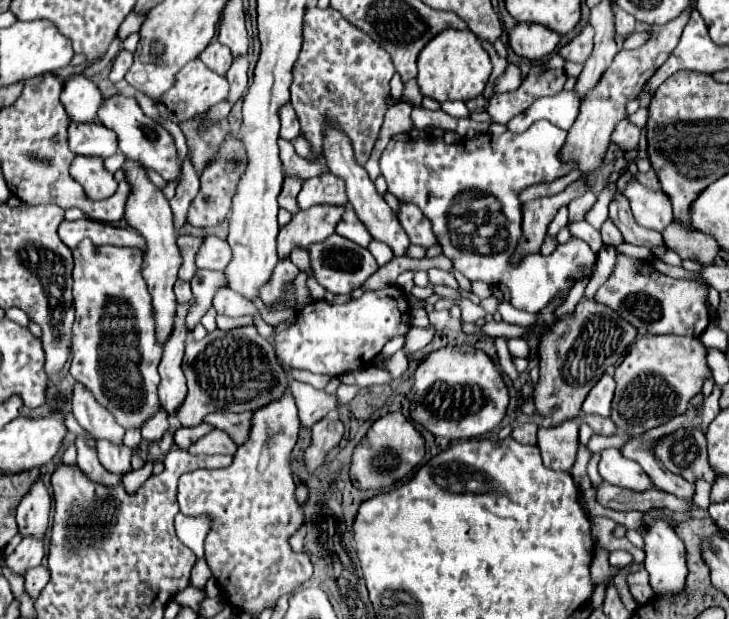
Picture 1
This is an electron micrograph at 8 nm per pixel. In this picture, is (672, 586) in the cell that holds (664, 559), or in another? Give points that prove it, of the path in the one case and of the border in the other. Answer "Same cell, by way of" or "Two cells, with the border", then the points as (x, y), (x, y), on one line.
Same cell, by way of (668, 573)

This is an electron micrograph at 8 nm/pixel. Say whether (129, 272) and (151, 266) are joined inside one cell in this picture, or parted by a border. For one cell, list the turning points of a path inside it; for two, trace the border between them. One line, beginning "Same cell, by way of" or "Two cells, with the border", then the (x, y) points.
Two cells, with the border (142, 251), (141, 273), (144, 277), (144, 280), (146, 281), (149, 297), (151, 297), (156, 342), (157, 345), (161, 346)

